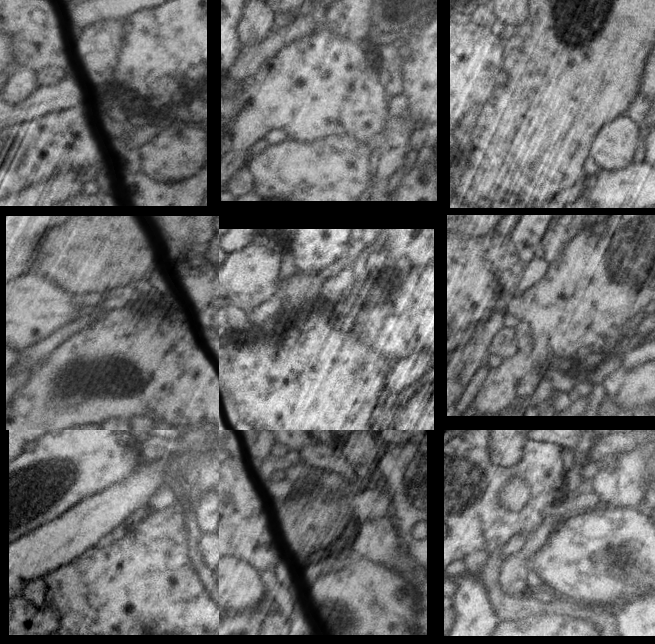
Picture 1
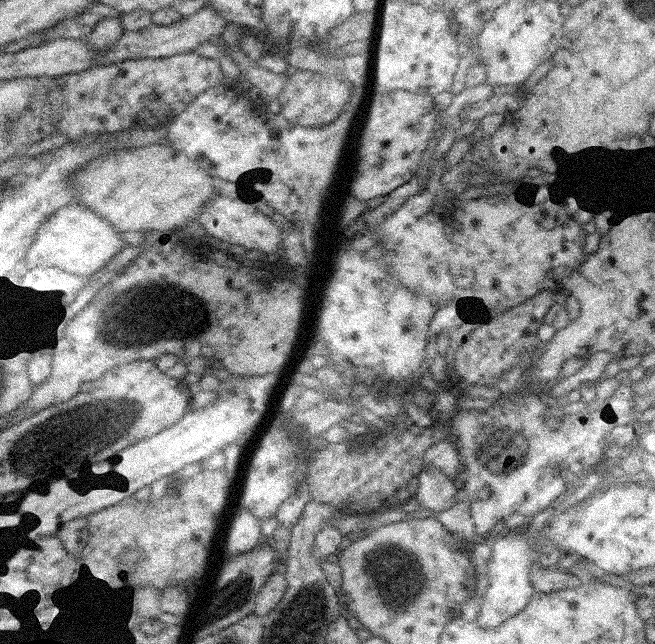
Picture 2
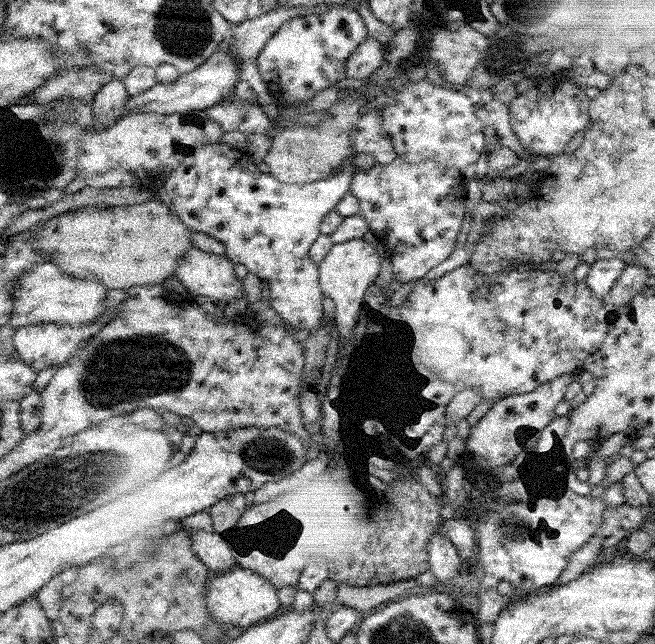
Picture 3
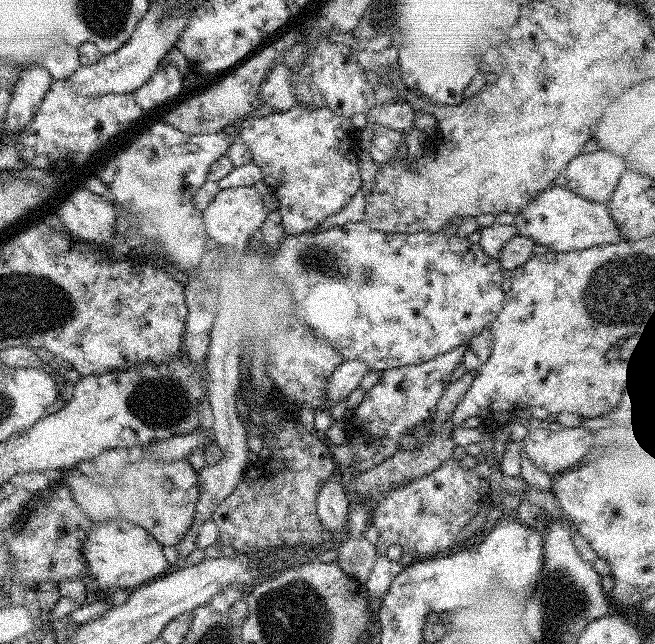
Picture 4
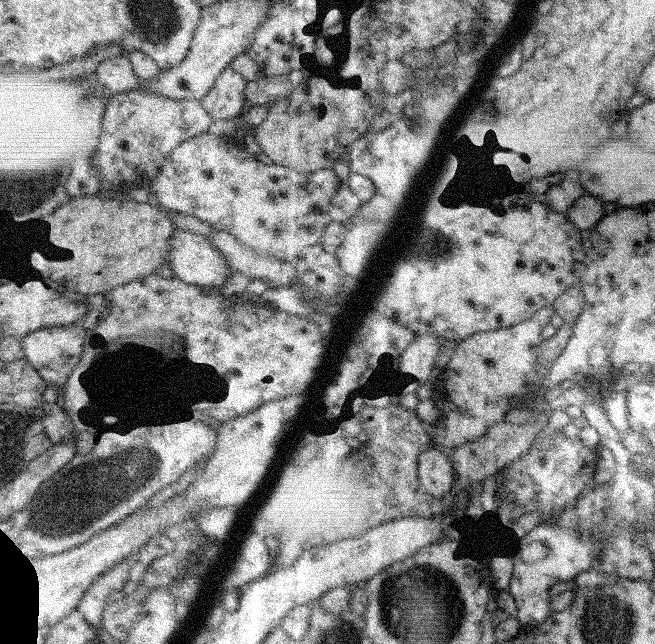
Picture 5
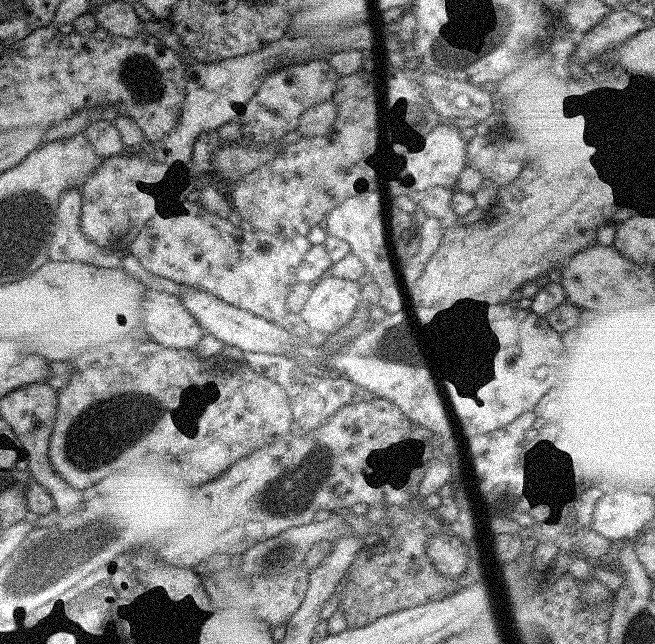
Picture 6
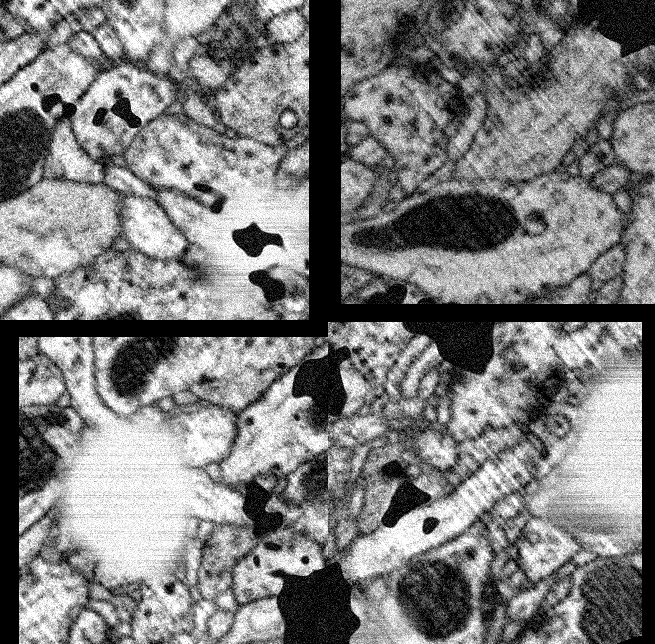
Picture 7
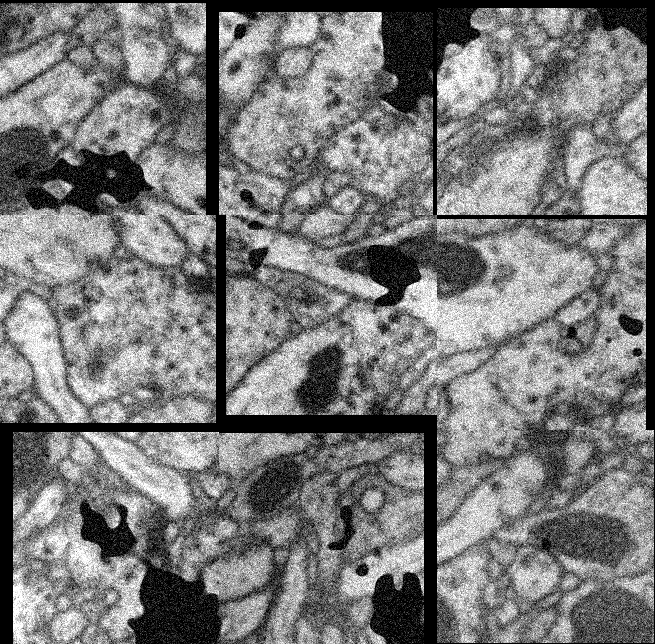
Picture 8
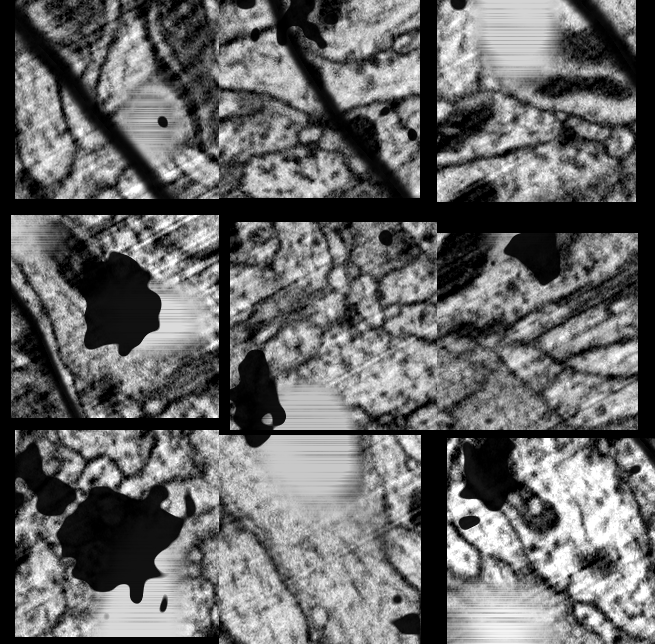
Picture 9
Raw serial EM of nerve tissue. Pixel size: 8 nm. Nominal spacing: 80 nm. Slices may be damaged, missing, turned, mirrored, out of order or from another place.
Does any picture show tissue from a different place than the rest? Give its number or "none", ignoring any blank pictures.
9

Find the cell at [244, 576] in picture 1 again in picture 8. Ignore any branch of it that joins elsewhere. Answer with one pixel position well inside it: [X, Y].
[231, 569]

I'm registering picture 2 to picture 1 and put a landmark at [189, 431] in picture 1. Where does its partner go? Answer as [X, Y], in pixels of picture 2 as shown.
[244, 388]

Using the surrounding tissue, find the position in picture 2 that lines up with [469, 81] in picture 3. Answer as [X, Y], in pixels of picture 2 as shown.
[442, 5]

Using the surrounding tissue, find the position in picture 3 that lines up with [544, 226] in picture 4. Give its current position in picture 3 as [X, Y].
[650, 259]

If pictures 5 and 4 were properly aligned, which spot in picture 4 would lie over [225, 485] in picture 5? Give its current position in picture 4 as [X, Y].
[74, 437]

